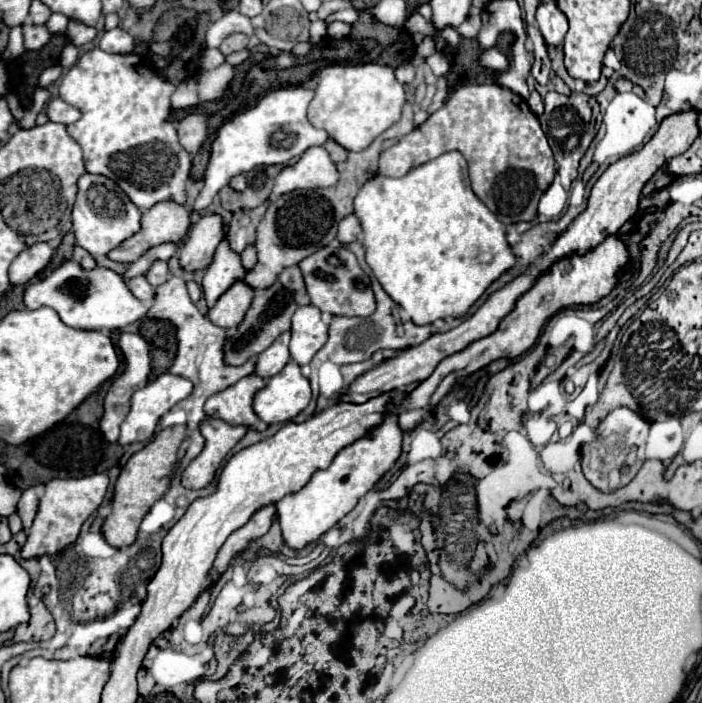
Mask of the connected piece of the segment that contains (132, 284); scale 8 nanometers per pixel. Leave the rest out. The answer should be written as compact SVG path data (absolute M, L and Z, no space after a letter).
M144 275L130 279L130 281L128 281L128 289L130 289L132 295L134 295L136 299L140 299L140 301L146 301L146 299L152 299L152 297L154 297L154 289L152 289L152 285L146 281Z

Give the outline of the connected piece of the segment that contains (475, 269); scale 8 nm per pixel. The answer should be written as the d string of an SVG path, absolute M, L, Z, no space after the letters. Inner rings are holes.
M458 151L444 153L398 179L384 175L372 177L354 199L354 215L364 229L362 245L366 249L366 263L382 289L416 325L430 325L446 317L464 317L476 299L516 263L506 241L506 225L470 189L468 165Z

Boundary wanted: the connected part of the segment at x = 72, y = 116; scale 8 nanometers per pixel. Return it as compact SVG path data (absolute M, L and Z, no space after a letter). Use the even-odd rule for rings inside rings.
M52 99L52 101L48 101L48 105L46 105L46 115L48 115L50 121L62 123L62 125L70 125L70 123L78 121L78 117L80 117L78 109L74 109L72 105L64 103L62 99Z

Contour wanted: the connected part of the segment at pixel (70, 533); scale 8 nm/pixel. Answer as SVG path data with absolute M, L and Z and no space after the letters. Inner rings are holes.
M104 473L80 477L80 479L54 479L46 483L40 497L36 519L30 527L28 541L22 547L22 559L38 559L42 555L54 555L60 549L72 545L78 539L82 523L100 507L108 489L108 477Z

